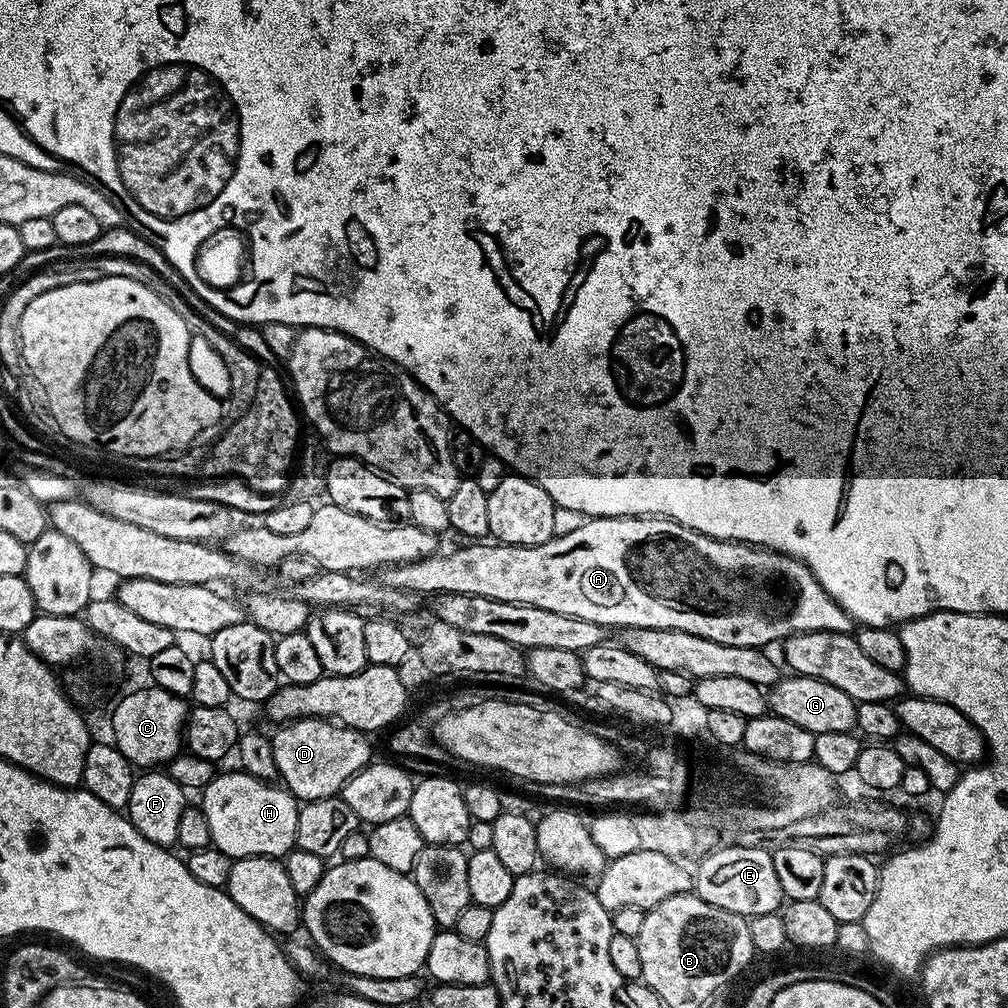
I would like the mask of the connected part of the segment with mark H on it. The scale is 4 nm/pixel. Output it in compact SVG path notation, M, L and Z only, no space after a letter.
M243 770L235 771L221 771L202 789L202 796L204 796L202 807L206 814L206 822L210 822L212 844L233 858L287 856L296 847L298 826L296 797L283 786L259 780Z

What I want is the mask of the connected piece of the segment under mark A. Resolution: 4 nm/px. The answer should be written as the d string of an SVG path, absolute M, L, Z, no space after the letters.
M597 516L585 519L571 534L553 536L544 544L538 546L514 546L499 542L468 542L465 548L457 552L437 551L434 556L427 556L405 564L389 564L379 573L380 583L395 588L405 588L421 594L437 594L453 592L454 594L478 594L482 598L494 598L498 602L514 602L526 606L538 606L542 610L554 610L554 614L570 614L570 618L586 618L586 622L598 622L611 626L616 630L626 628L661 628L662 630L682 630L686 634L698 634L702 638L710 638L710 642L718 642L726 646L750 646L751 648L767 649L768 644L783 642L796 632L846 632L851 633L854 621L842 610L826 590L814 578L814 574L800 560L787 556L784 552L775 552L773 548L762 548L754 544L741 544L738 540L715 540L701 532L690 530L678 522L668 520L665 516Z

